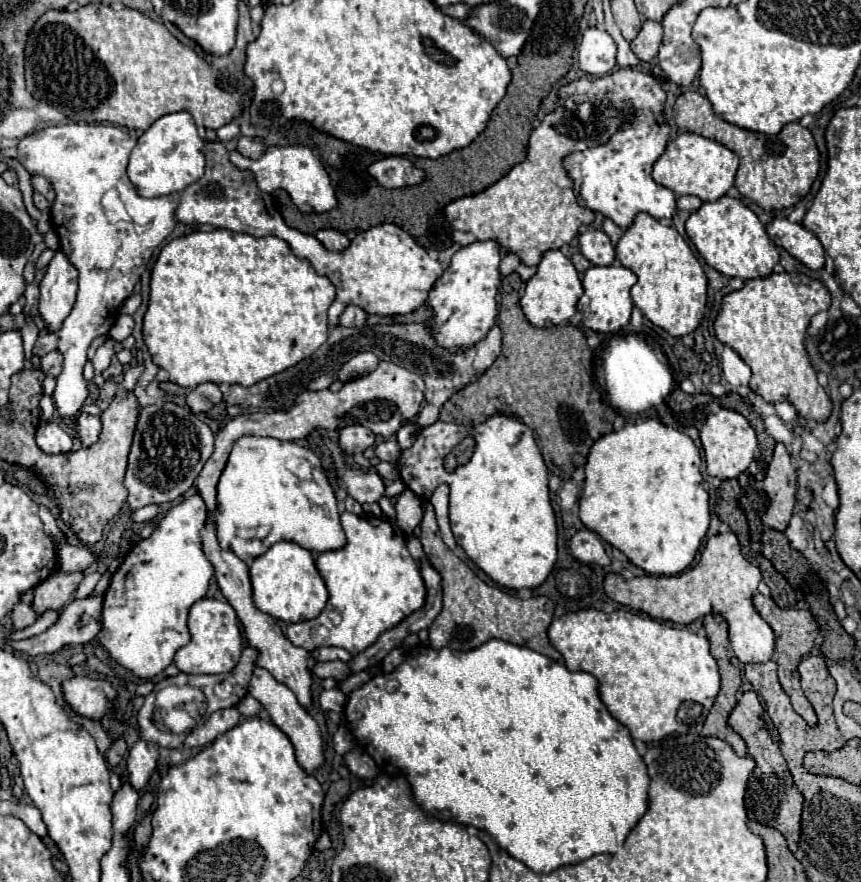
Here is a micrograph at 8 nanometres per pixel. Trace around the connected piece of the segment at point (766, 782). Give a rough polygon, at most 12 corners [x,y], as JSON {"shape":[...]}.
{"shape":[[744,692],[728,724],[756,760],[748,818],[798,848],[804,798],[756,692]]}

